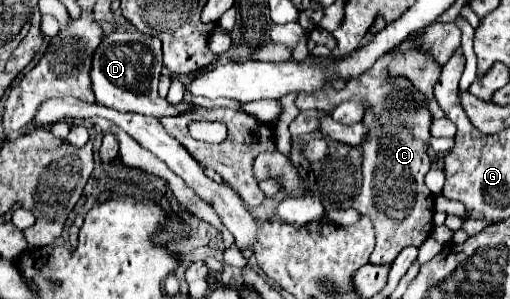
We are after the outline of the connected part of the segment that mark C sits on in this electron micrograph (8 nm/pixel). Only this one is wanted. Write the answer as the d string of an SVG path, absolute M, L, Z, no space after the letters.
M413 41L401 43L393 55L383 55L381 59L377 59L377 63L369 71L365 71L365 75L359 75L357 79L349 79L349 83L343 89L333 89L329 85L329 87L321 87L321 91L315 91L313 95L299 95L295 101L295 105L301 111L303 109L317 109L323 113L331 113L339 105L339 101L357 99L357 101L363 101L367 105L367 113L365 113L363 123L369 127L369 139L365 139L365 143L363 143L363 187L361 187L361 193L355 201L357 203L355 207L359 209L359 213L367 215L373 221L377 245L375 245L375 251L371 253L371 263L375 263L375 265L393 263L395 257L409 245L421 247L433 229L435 195L427 189L427 185L423 181L425 173L431 169L427 147L429 147L429 137L431 137L429 127L431 127L433 119L429 115L425 99L413 89L413 85L403 77L389 77L389 73L387 73L389 61L397 53L405 53L411 45L413 45Z

